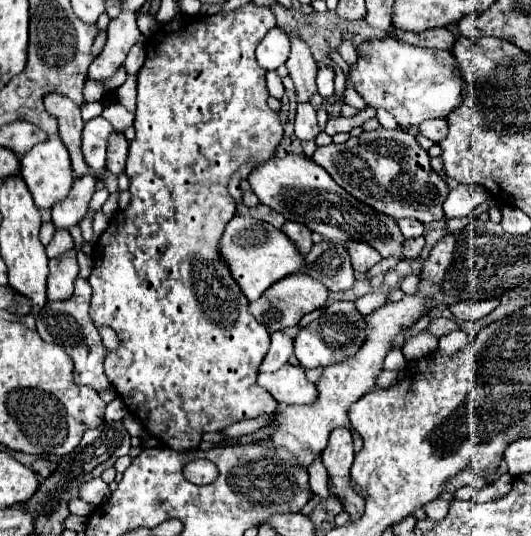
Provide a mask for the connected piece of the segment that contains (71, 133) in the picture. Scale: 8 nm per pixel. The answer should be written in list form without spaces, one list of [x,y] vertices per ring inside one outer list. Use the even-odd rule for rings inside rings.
[[[51,92],[43,98],[43,104],[51,116],[57,118],[59,122],[59,138],[63,140],[65,148],[69,150],[71,166],[75,176],[83,174],[93,174],[93,170],[85,164],[83,154],[81,154],[81,130],[83,130],[83,120],[81,120],[81,106],[65,98],[63,94]]]

